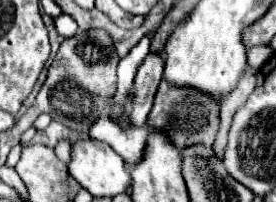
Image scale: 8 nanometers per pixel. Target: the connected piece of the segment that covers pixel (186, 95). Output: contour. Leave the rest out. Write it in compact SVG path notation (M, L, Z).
M160 82L156 104L148 116L148 124L156 128L164 128L170 134L170 140L182 148L192 146L194 142L210 142L214 144L218 132L218 106L210 102L210 98L202 98L202 94L190 94L190 90L174 90L168 82Z

